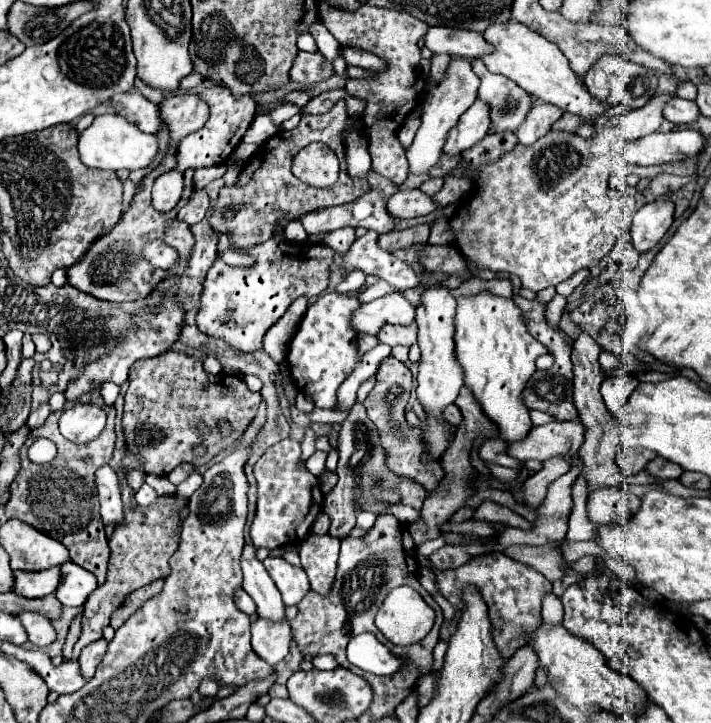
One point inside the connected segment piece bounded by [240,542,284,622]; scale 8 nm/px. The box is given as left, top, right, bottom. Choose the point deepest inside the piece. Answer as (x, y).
(257, 582)

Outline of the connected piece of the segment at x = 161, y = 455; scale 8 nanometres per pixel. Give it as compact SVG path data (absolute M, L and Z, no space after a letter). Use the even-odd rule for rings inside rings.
M170 350L158 358L144 358L130 366L130 388L126 392L124 404L124 436L126 436L126 456L124 470L134 470L142 464L144 474L168 476L178 464L192 464L194 468L212 460L220 450L232 448L252 418L256 416L260 394L250 392L240 376L228 374L208 374L202 368L202 360L188 356L184 352ZM206 422L210 434L206 436L206 454L196 456L194 446L200 438L190 430L192 424ZM228 422L232 432L220 436L218 424Z

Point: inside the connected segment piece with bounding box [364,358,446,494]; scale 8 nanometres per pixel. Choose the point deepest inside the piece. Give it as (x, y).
(403, 444)

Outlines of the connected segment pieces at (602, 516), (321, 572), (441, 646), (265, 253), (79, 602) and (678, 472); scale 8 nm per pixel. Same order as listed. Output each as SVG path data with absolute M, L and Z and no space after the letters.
M622 488L596 490L588 496L588 518L598 526L628 522L640 508L640 498Z
M310 534L302 542L300 548L302 568L310 578L312 590L322 596L326 596L332 590L338 566L338 550L340 550L340 540L330 538L330 534L324 536Z
M439 638L438 643L434 649L434 665L433 665L433 671L439 671L443 665L444 662L444 655L447 650L447 643L445 643L441 638Z
M282 226L278 228L276 238L270 238L268 242L254 248L236 252L252 254L256 258L256 266L232 268L218 258L204 280L204 292L196 322L200 332L222 338L236 350L254 352L262 348L266 330L270 330L280 320L280 316L296 298L312 298L326 290L328 268L334 260L334 252L324 244L302 246L288 242L282 236Z
M74 562L62 564L62 582L56 590L56 596L64 606L84 606L96 588L98 580L94 574L74 566Z
M656 456L654 460L650 460L644 470L650 476L654 476L656 480L678 480L682 476L682 472L684 472L678 464L670 462L666 458L660 458L660 456Z

